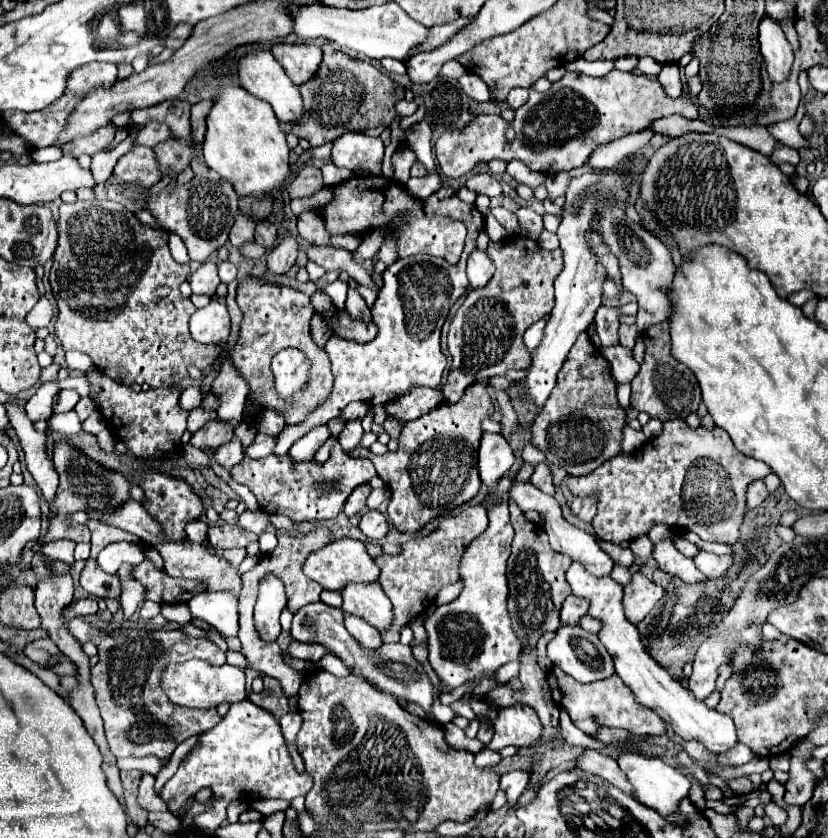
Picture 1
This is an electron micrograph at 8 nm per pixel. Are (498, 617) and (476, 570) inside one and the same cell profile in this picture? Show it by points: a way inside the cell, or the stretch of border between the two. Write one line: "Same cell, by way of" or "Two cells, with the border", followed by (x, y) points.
Same cell, by way of (493, 591)

